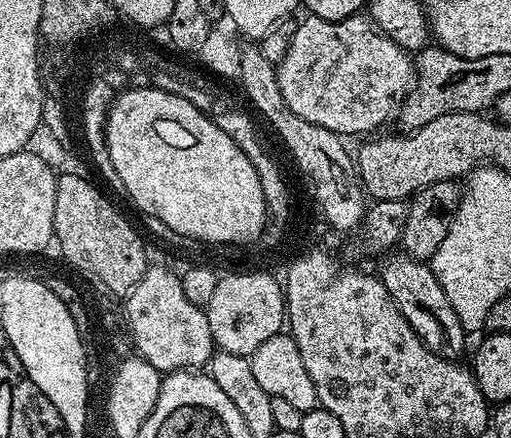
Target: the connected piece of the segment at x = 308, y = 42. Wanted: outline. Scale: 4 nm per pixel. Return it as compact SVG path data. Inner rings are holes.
M307 16L304 17L304 22L301 21L296 25L295 31L293 32L293 36L291 37L291 43L289 44L289 48L285 52L285 56L282 58L281 61L277 63L277 73L279 75L279 87L281 88L281 96L285 96L285 104L289 104L289 108L291 109L294 114L297 116L301 116L301 120L309 120L309 124L317 124L321 128L329 128L329 132L333 132L334 134L338 134L340 136L348 136L347 134L367 134L370 135L372 132L370 130L375 130L378 126L383 126L386 124L387 121L394 119L396 115L400 113L403 101L407 99L407 95L411 93L413 87L416 85L417 82L417 66L416 63L413 61L412 55L408 53L408 51L404 50L403 47L398 46L393 39L389 36L385 36L380 30L375 27L374 24L371 23L370 17L367 16L356 16L353 18L346 18L345 20L337 20L334 22L333 20L321 20L320 18L316 18L314 16Z

